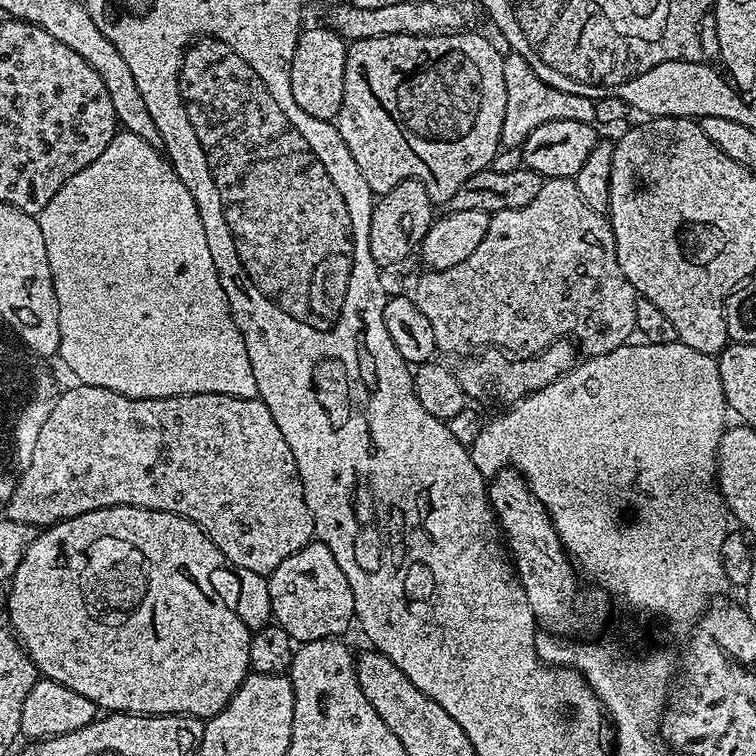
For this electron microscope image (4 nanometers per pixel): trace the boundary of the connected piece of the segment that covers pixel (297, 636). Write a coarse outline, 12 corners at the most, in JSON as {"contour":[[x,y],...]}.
{"contour":[[325,544],[268,576],[272,620],[294,642],[343,637],[354,594]]}

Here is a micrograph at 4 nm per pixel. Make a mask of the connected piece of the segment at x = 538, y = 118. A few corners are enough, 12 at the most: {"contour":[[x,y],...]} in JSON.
{"contour":[[504,56],[500,143],[519,149],[546,122],[594,121],[596,101],[542,82]]}

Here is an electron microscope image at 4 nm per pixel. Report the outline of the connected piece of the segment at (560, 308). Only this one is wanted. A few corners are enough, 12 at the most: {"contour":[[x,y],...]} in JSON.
{"contour":[[572,178],[491,213],[412,301],[437,349],[585,357],[638,297]]}

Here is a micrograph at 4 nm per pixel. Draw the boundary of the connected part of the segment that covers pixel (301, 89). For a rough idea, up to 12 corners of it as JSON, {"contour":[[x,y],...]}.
{"contour":[[335,27],[300,33],[294,102],[310,118],[342,110],[348,44]]}

